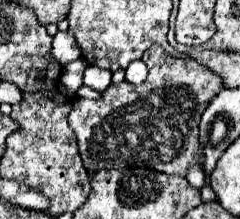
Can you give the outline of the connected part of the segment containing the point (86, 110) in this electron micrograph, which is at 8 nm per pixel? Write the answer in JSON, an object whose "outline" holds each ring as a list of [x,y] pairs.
{"outline":[[[150,46],[144,52],[144,62],[148,66],[148,80],[144,84],[130,86],[120,82],[108,86],[100,100],[74,100],[68,122],[76,132],[80,158],[88,174],[102,168],[144,166],[186,176],[192,164],[202,164],[198,122],[208,102],[220,92],[220,78],[202,64],[190,64],[190,60],[166,54],[162,46]]]}

